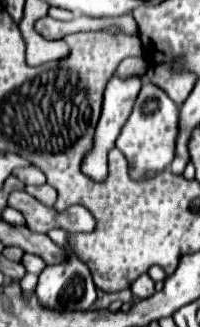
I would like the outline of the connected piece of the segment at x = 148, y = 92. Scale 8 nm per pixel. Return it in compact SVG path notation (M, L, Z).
M149 79L143 81L143 87L139 91L139 97L135 101L133 113L129 115L127 123L123 125L117 149L125 153L131 169L131 177L139 179L145 175L151 175L155 171L167 169L175 155L175 139L177 139L177 121L179 121L179 107L175 107L175 101L159 89Z

